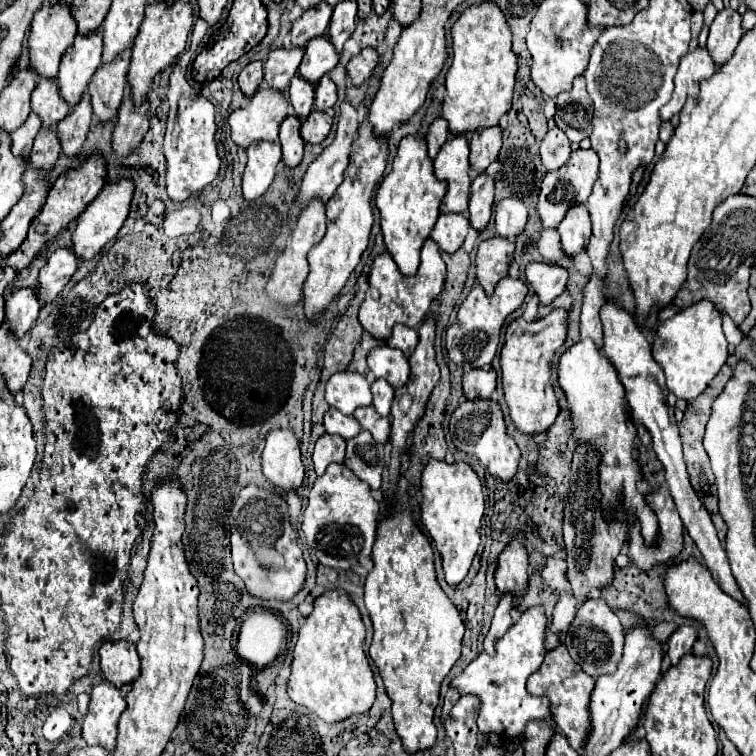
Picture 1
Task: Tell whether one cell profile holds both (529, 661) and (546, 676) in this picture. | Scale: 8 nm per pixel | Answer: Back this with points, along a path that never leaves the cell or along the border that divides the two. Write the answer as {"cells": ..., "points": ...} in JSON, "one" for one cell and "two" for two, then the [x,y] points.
{"cells":"two","points":[[549,651],[540,669],[528,678],[526,688],[534,696],[547,696],[551,700],[550,720]]}

